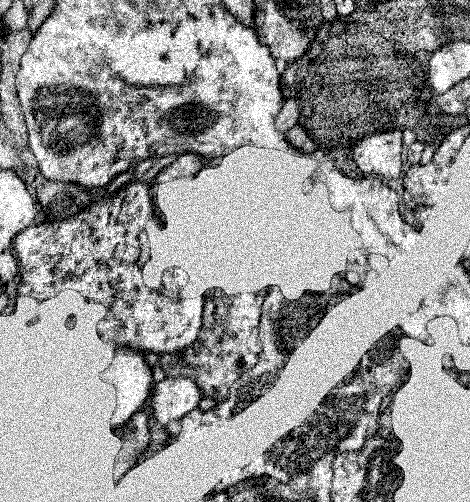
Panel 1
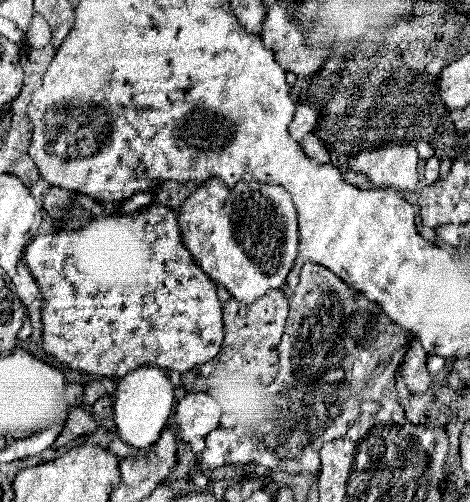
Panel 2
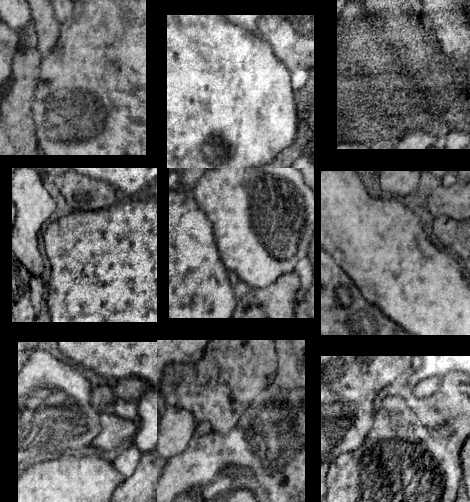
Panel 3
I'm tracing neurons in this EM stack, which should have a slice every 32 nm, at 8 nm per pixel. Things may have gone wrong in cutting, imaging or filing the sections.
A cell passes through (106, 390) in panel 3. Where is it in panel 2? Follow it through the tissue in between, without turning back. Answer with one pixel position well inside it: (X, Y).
(73, 396)

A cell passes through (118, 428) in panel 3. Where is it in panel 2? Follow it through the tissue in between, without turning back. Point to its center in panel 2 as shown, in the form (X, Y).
(79, 423)

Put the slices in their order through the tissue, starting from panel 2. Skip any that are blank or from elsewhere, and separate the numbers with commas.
2, 1, 3

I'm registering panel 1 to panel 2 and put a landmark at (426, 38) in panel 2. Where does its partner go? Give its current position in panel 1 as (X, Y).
(412, 25)

